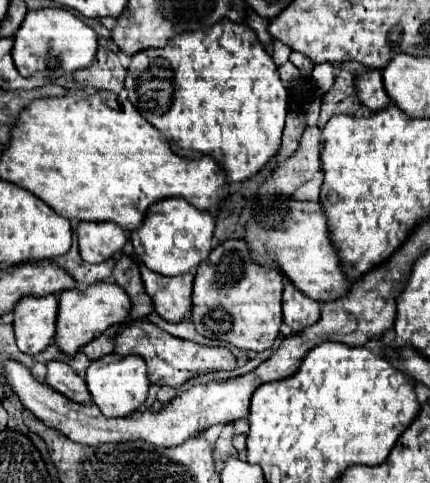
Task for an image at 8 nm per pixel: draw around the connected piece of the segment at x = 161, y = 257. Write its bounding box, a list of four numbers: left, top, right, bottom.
[131,198,215,276]

